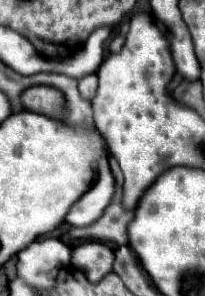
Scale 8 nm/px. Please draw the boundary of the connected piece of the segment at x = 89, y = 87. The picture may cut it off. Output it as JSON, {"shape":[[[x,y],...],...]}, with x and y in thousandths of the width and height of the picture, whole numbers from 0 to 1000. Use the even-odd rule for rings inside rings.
{"shape":[[[429,250],[429,257],[390,264],[390,318],[400,318],[420,338],[449,338],[449,331],[459,331],[468,297],[478,297],[478,257],[468,257],[468,250]]]}

